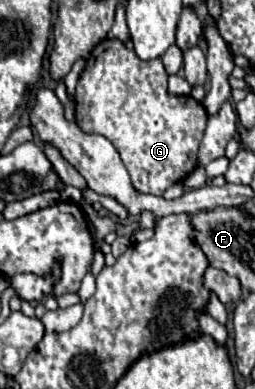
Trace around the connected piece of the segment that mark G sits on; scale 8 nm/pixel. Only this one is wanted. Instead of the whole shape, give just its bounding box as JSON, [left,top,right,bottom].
[75,40,207,196]

